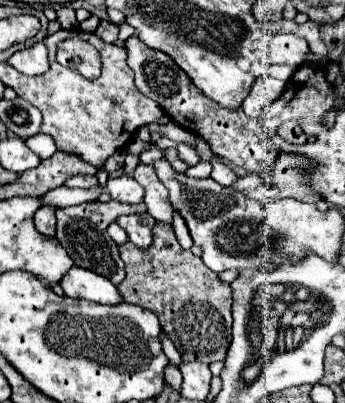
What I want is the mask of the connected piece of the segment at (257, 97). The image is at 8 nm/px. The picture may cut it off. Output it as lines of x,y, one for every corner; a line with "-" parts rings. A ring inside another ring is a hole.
258,77
258,81
252,85
250,95
242,101
244,113
252,119
260,119
260,115
264,113
264,109
276,101
276,97
280,97
280,93
284,91
286,83
278,81
274,77

